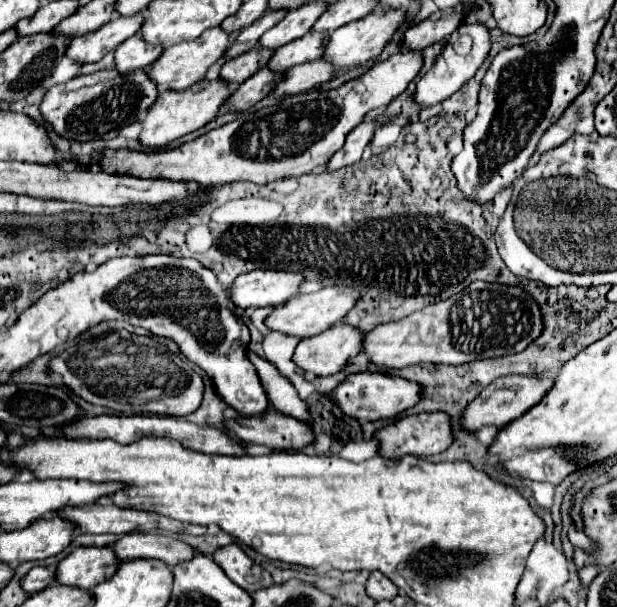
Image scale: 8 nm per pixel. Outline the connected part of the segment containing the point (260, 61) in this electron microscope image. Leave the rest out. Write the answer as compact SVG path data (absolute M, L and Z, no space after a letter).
M253 48L241 56L235 56L233 60L225 60L221 68L221 78L229 82L231 86L243 84L249 76L253 76L257 70L269 64L269 56L273 56L273 50L269 48Z

